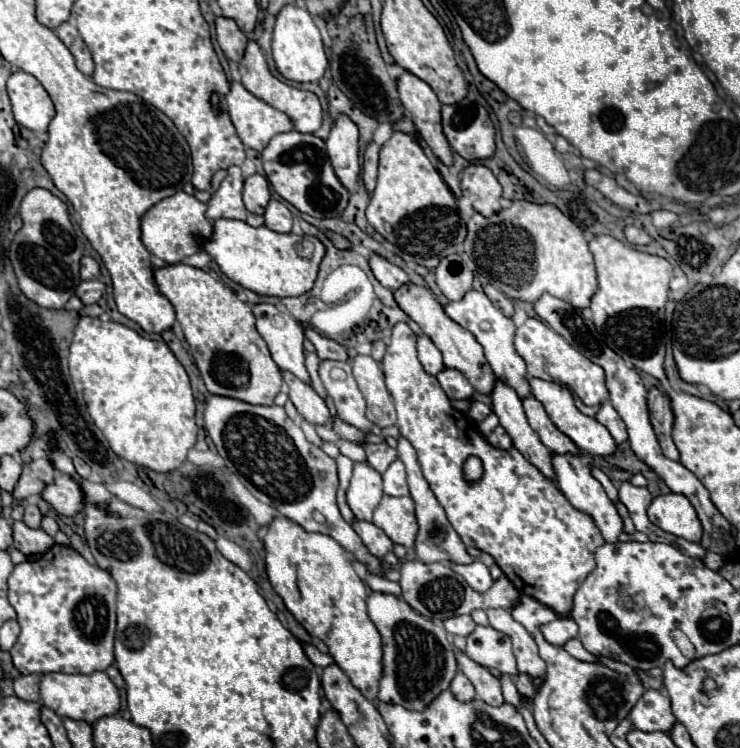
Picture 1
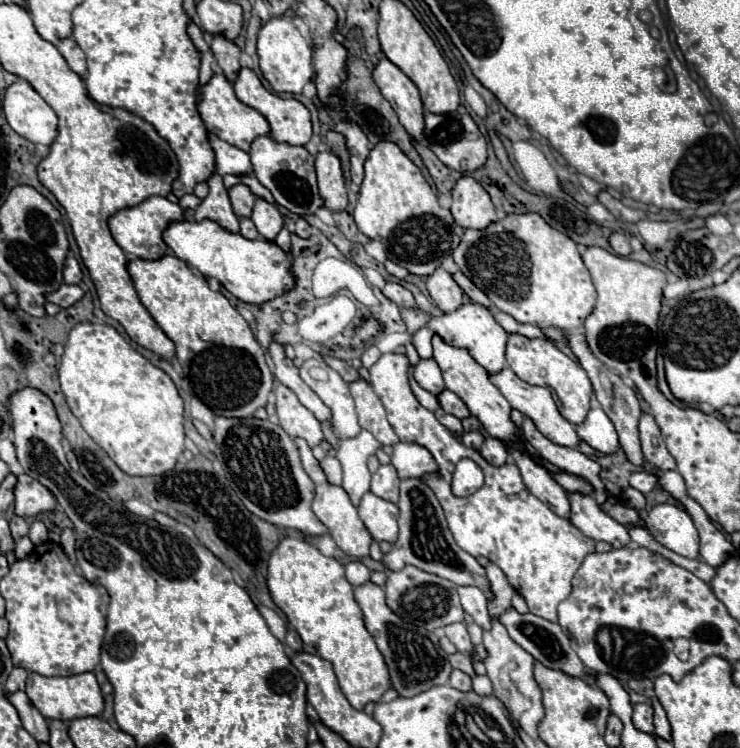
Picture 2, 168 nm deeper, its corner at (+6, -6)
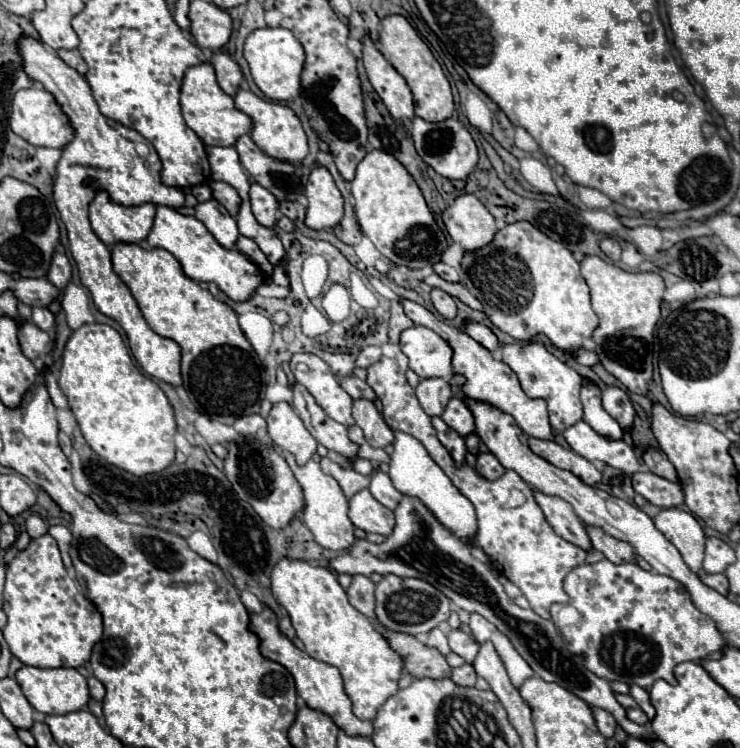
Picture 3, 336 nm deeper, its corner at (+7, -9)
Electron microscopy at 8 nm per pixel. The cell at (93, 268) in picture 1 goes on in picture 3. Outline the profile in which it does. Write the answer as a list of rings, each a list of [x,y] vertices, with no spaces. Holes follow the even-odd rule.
[[[56,253],[50,265],[50,273],[48,273],[48,281],[56,287],[66,287],[72,279],[72,265],[68,261],[68,257],[64,253]]]

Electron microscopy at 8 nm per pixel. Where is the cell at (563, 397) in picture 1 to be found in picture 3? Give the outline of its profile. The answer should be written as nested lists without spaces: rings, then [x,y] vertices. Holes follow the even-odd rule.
[[[400,299],[402,307],[404,307],[404,313],[416,323],[416,325],[424,325],[432,331],[436,331],[438,335],[442,335],[452,351],[454,351],[454,357],[452,357],[452,367],[454,367],[454,373],[460,373],[466,377],[466,385],[464,385],[464,393],[472,399],[478,399],[478,401],[486,401],[498,409],[502,409],[504,413],[510,413],[516,423],[520,425],[520,429],[530,435],[530,437],[538,437],[538,439],[554,439],[554,429],[548,421],[548,411],[546,411],[546,401],[544,399],[530,399],[520,383],[518,383],[518,377],[516,373],[502,361],[498,361],[490,351],[486,351],[482,345],[478,345],[474,339],[470,339],[466,333],[462,333],[460,329],[454,329],[454,327],[448,327],[444,323],[440,323],[428,309],[424,309],[422,305],[414,303],[414,301],[408,301],[408,299]]]

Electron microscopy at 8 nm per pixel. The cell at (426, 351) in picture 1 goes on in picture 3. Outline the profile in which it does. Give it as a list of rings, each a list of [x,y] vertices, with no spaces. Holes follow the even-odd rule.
[[[422,379],[416,387],[416,397],[428,415],[442,415],[446,403],[452,399],[450,385],[444,379]]]

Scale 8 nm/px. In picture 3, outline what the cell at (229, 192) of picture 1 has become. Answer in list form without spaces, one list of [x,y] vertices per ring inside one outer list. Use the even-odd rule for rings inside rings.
[[[216,199],[198,203],[194,217],[206,225],[206,229],[216,237],[216,241],[222,247],[226,247],[226,249],[236,247],[236,239],[240,235],[236,219]]]

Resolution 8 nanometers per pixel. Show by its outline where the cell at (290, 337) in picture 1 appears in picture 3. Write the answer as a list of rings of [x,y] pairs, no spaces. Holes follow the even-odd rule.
[[[294,383],[292,387],[294,393],[294,409],[300,415],[300,419],[304,421],[306,429],[312,433],[312,437],[322,443],[328,449],[334,449],[336,453],[344,455],[344,457],[356,457],[358,447],[354,443],[350,443],[348,439],[348,429],[344,425],[340,425],[338,421],[330,419],[322,407],[318,407],[318,403],[314,403],[314,397],[306,391],[306,387],[302,387],[300,383]]]

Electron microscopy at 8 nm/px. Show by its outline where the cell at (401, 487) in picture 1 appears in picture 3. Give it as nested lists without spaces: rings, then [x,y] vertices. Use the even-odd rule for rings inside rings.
[[[376,471],[372,475],[372,481],[370,481],[368,489],[374,495],[374,499],[380,501],[388,509],[394,509],[402,499],[402,493],[392,485],[390,477],[386,473],[382,473],[382,471]]]

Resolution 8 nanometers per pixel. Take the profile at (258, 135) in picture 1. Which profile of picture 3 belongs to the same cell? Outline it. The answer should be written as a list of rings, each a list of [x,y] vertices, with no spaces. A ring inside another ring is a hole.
[[[200,63],[190,67],[182,81],[182,95],[180,107],[186,125],[204,141],[204,145],[220,145],[220,147],[234,147],[234,143],[252,131],[252,119],[234,107],[234,99],[226,95],[216,81],[214,67],[210,63]]]

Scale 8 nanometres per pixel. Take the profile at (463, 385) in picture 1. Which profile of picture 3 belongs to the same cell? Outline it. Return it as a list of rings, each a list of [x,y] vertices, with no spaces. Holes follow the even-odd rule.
[[[452,397],[450,403],[446,405],[446,411],[442,413],[442,419],[454,429],[458,431],[462,437],[474,431],[474,417],[470,413],[470,409],[464,405],[462,399]]]

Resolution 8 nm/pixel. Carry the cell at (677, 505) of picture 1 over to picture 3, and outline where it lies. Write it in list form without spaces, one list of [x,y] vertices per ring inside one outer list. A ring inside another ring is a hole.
[[[662,509],[654,517],[656,529],[680,551],[684,563],[694,571],[700,573],[702,559],[704,559],[704,531],[700,523],[694,519],[692,513],[682,509]]]

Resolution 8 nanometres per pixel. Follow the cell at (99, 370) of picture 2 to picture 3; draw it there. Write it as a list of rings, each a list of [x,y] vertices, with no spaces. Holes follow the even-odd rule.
[[[100,323],[82,325],[70,335],[62,355],[58,385],[68,399],[70,411],[76,417],[84,439],[110,465],[116,465],[132,475],[150,475],[164,471],[174,461],[176,457],[174,409],[164,391],[138,369],[122,341],[122,335],[110,325]]]

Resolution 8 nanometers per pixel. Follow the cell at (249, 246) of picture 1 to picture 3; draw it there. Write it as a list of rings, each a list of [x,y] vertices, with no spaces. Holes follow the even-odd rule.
[[[156,207],[154,227],[146,241],[150,247],[170,251],[180,261],[184,273],[190,279],[216,283],[232,301],[248,301],[250,295],[254,295],[258,287],[268,279],[260,271],[260,267],[252,259],[246,259],[246,255],[242,255],[238,249],[224,249],[196,217],[180,215],[176,209],[170,207]]]

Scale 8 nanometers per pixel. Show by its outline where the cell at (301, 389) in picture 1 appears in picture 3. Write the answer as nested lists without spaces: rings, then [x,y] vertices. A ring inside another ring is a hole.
[[[286,401],[276,403],[268,415],[268,433],[278,449],[288,449],[298,465],[304,465],[318,447],[318,441],[304,427],[294,407]]]

